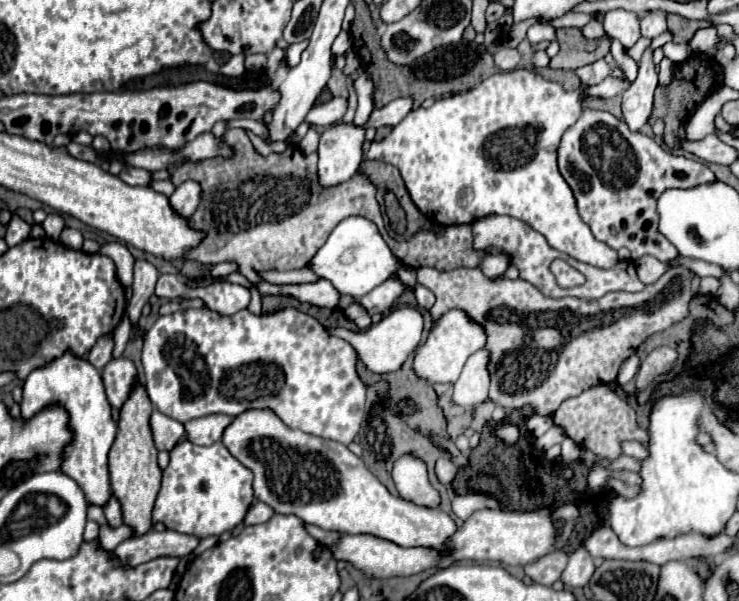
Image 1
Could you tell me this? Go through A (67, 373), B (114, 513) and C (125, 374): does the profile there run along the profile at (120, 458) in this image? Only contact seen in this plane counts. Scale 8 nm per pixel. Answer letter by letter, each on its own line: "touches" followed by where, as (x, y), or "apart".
A: touches (107, 458)
B: touches (120, 505)
C: touches (129, 394)

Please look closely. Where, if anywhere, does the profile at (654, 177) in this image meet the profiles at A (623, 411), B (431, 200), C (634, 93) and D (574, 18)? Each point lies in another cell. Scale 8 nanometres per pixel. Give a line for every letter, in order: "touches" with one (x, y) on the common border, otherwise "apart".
A: apart
B: touches (572, 190)
C: touches (629, 127)
D: apart

